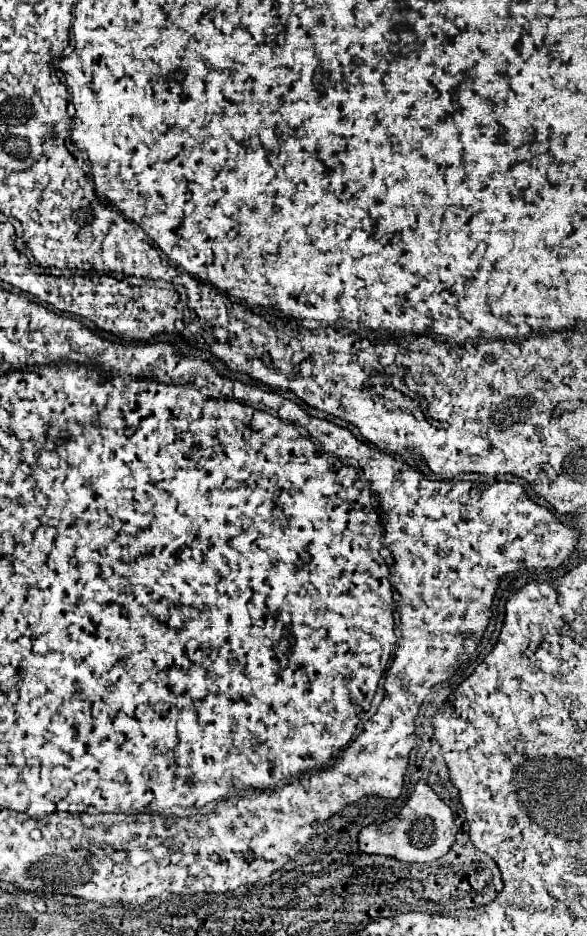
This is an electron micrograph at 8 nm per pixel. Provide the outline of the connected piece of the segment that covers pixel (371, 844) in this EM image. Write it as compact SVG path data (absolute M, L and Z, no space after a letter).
M420 781L408 803L392 821L370 823L360 829L358 845L360 851L370 855L390 855L404 863L432 863L448 853L454 843L456 831L454 813L450 811L450 807L434 793L434 789L426 781Z

